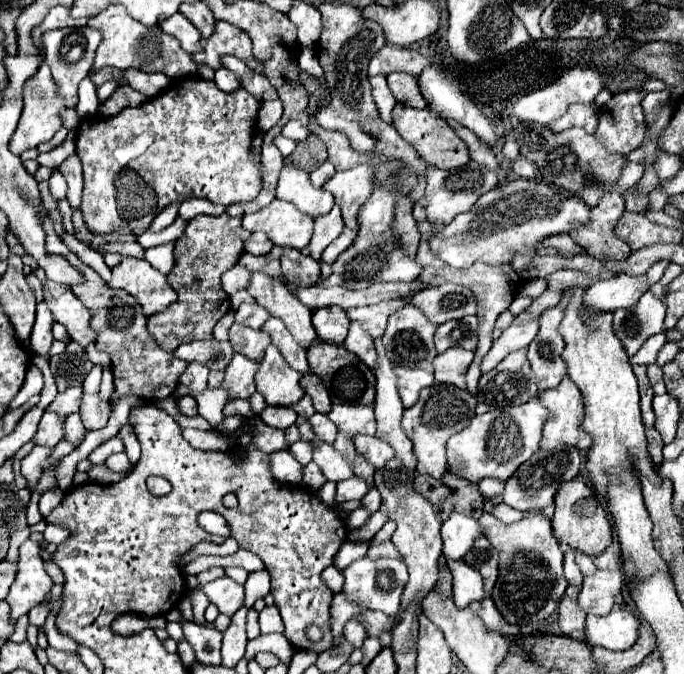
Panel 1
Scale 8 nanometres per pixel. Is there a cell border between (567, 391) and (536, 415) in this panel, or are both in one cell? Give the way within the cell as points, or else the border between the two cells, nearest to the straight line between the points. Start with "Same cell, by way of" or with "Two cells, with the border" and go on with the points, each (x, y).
Two cells, with the border (535, 398), (548, 412), (548, 418), (542, 429), (542, 440), (539, 444), (539, 450)

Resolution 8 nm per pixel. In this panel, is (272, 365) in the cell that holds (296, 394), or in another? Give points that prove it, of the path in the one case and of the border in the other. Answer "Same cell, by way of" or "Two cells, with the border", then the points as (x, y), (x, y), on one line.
Same cell, by way of (284, 379)

